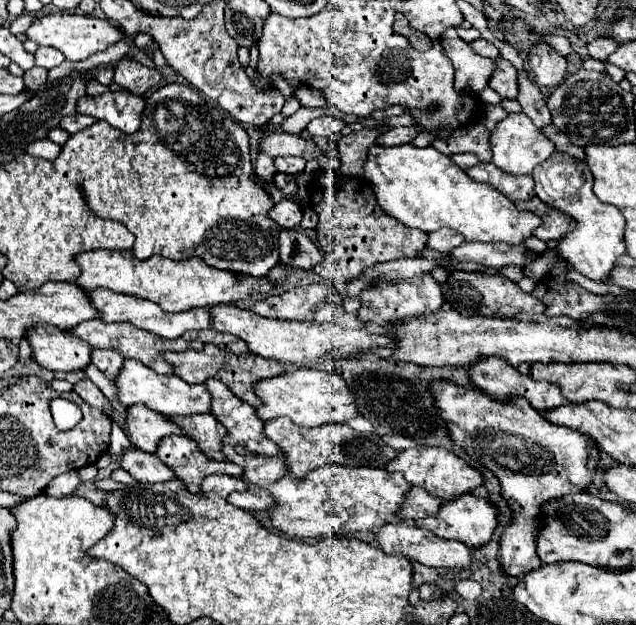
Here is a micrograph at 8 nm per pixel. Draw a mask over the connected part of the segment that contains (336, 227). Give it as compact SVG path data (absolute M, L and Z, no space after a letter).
M328 171L310 181L310 201L320 223L316 239L326 251L326 257L316 265L316 273L330 279L338 291L346 291L350 281L358 279L362 271L376 263L386 263L402 257L420 257L426 249L428 233L410 229L382 213L374 191L360 177L344 177L338 171Z

